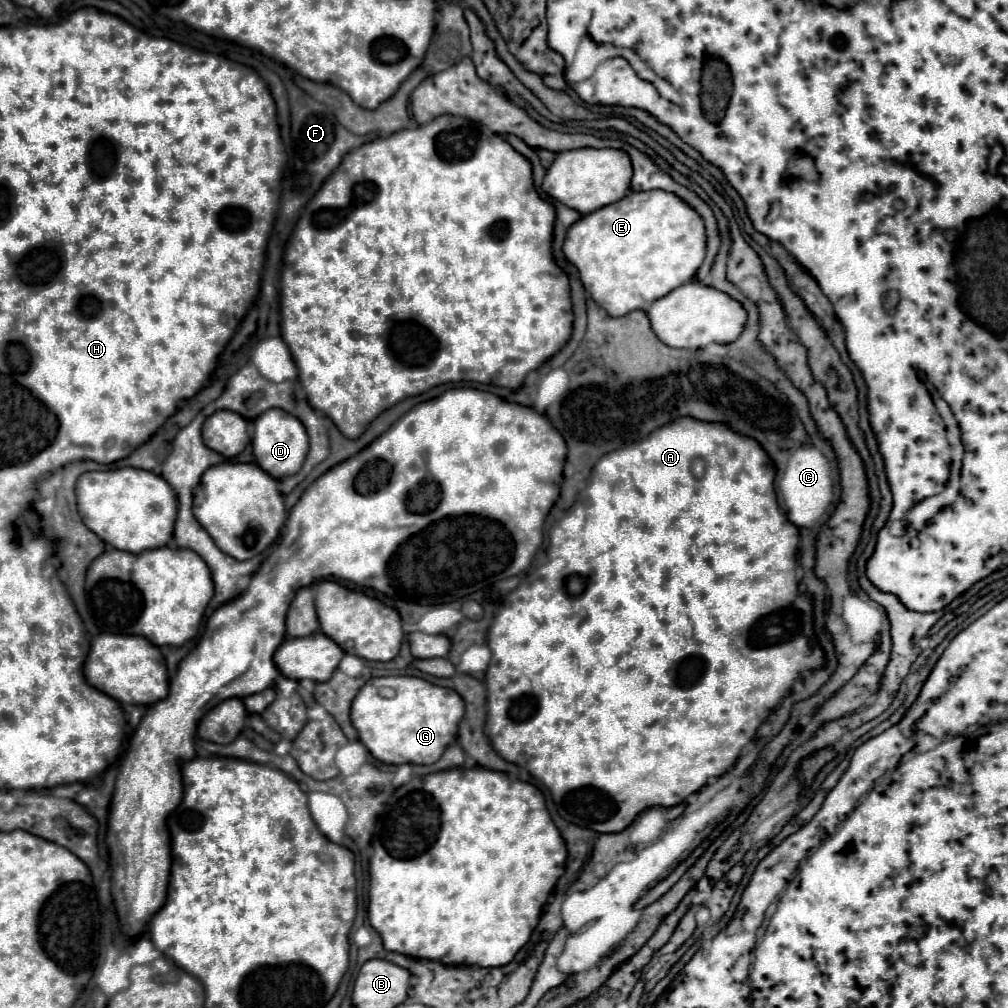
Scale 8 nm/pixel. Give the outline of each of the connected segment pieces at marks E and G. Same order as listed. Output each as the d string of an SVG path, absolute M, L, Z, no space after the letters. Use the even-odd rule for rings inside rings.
M629 191L621 201L575 221L565 235L563 253L579 269L591 299L611 317L623 317L693 279L705 257L705 225L673 193Z
M381 677L369 679L353 699L351 723L359 733L359 741L377 761L385 765L429 765L435 763L451 743L455 743L463 713L465 703L453 689L431 685L419 677ZM381 687L395 689L395 697L381 697Z

